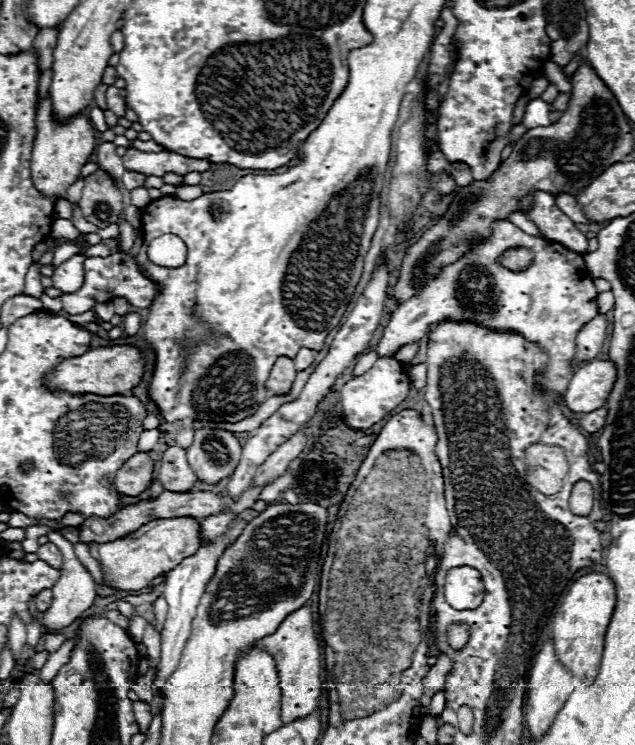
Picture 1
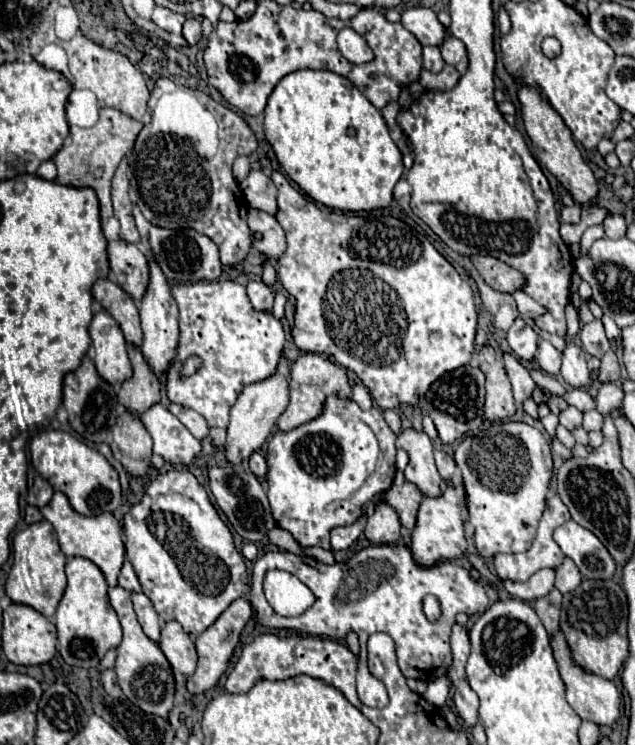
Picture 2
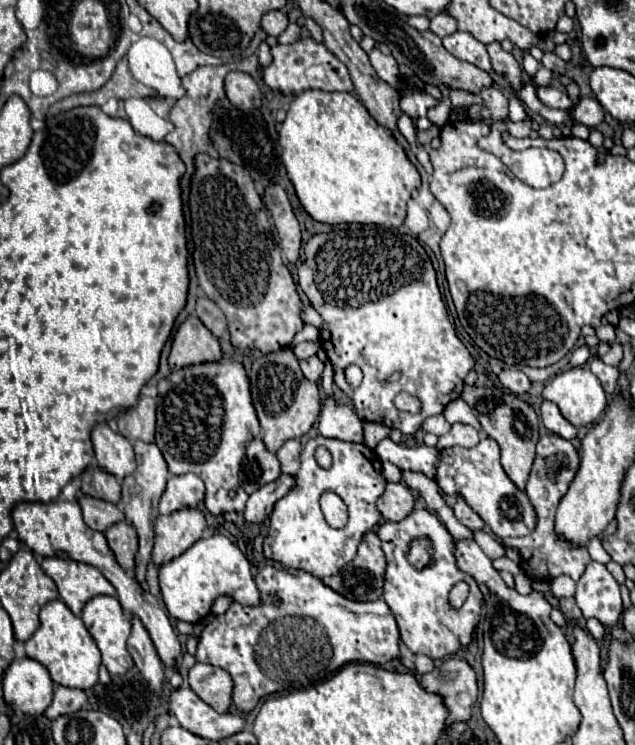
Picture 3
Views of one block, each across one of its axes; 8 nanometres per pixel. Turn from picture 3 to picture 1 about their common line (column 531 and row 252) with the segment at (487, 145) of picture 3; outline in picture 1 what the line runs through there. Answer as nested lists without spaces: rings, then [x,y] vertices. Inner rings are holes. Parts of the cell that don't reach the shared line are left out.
[[[164,234],[160,238],[154,238],[148,246],[148,258],[166,268],[178,268],[186,260],[186,246],[184,242],[174,234]],[[116,252],[106,258],[88,258],[84,262],[84,284],[80,290],[62,296],[62,306],[68,314],[82,314],[92,310],[98,302],[112,302],[114,298],[126,298],[130,306],[134,308],[146,308],[150,306],[156,288],[150,280],[146,280],[134,264],[134,254],[132,252]]]

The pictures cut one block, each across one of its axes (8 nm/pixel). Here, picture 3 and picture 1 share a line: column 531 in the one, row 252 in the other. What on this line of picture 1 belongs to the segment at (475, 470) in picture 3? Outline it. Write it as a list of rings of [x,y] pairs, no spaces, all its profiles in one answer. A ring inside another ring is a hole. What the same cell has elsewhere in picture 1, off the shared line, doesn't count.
[[[516,246],[516,248],[510,248],[506,250],[506,254],[502,254],[500,262],[502,266],[506,266],[508,270],[526,270],[526,266],[530,266],[534,254],[532,250],[526,250],[522,246]]]

